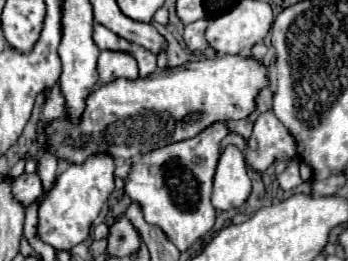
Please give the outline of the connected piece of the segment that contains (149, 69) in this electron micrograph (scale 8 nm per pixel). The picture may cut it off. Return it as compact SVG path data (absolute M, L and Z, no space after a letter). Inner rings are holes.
M137 46L137 50L133 50L133 58L137 60L141 78L145 78L145 76L149 76L149 74L153 74L157 70L157 56L155 54L151 54L151 52Z

